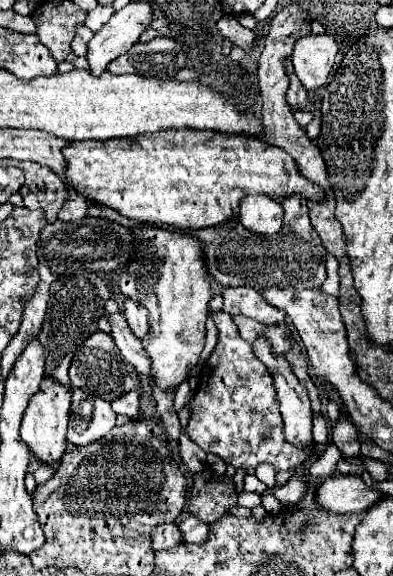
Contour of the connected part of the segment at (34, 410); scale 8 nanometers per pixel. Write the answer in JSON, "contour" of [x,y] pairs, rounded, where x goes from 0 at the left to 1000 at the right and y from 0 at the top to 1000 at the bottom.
{"contour":[[[109,658],[99,682],[89,682],[84,693],[74,696],[74,707],[53,734],[59,769],[94,793],[94,800],[140,814],[150,811],[150,800],[170,769],[165,752],[170,752],[170,731],[176,731],[176,703],[181,703],[181,679],[155,665],[145,665],[140,658]]]}

